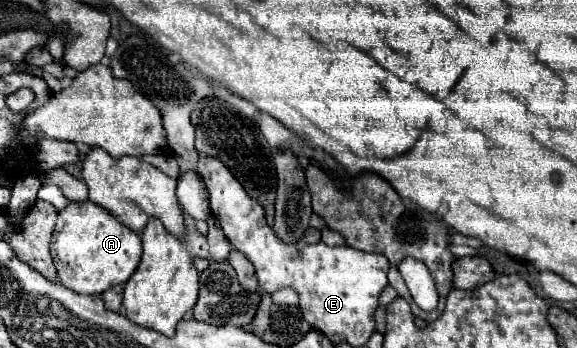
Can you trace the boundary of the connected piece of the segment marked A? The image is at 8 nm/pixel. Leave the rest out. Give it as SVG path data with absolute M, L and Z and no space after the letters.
M70 202L60 214L50 244L58 280L78 294L102 294L116 284L124 284L140 264L142 242L136 232L120 224L98 204Z

